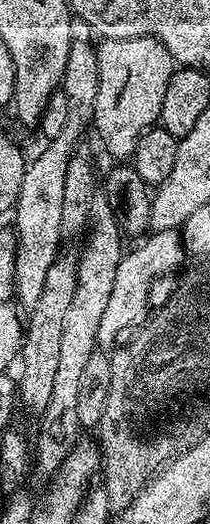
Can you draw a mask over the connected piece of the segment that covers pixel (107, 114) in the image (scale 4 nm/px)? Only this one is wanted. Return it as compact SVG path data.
M141 35L131 39L102 39L97 44L98 52L98 88L96 89L96 105L94 106L93 130L98 130L98 139L106 146L110 155L118 157L133 156L140 137L150 127L161 120L164 109L164 93L168 93L168 85L172 81L176 64L172 53L153 35Z

